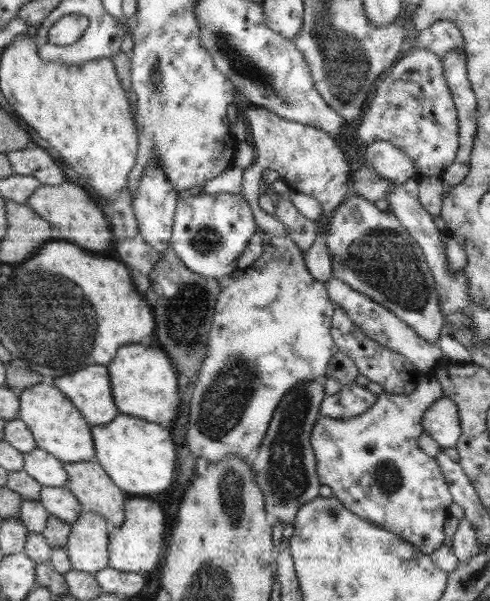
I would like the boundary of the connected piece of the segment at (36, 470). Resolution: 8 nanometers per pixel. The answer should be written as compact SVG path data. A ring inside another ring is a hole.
M35 448L24 454L24 470L41 485L47 487L67 487L68 475L60 459Z

